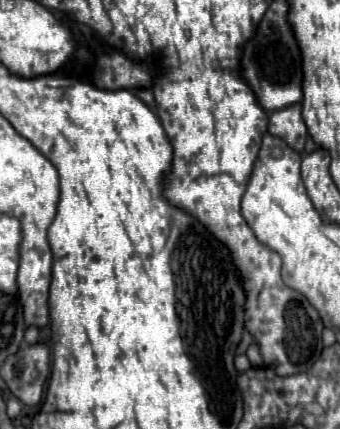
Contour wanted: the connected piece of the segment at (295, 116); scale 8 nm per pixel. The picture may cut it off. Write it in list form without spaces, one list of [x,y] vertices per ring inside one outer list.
[[[293,104],[269,114],[269,134],[287,142],[295,152],[303,152],[307,128],[301,118],[301,104]]]

